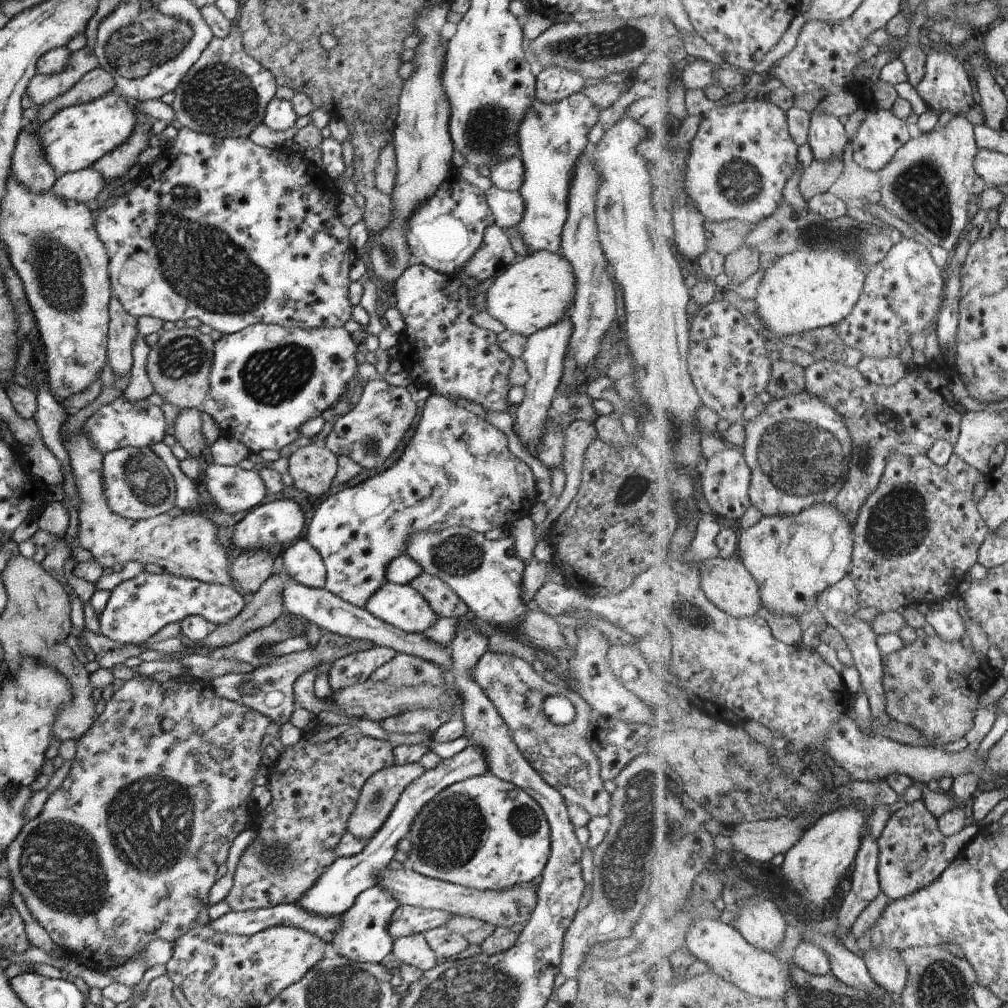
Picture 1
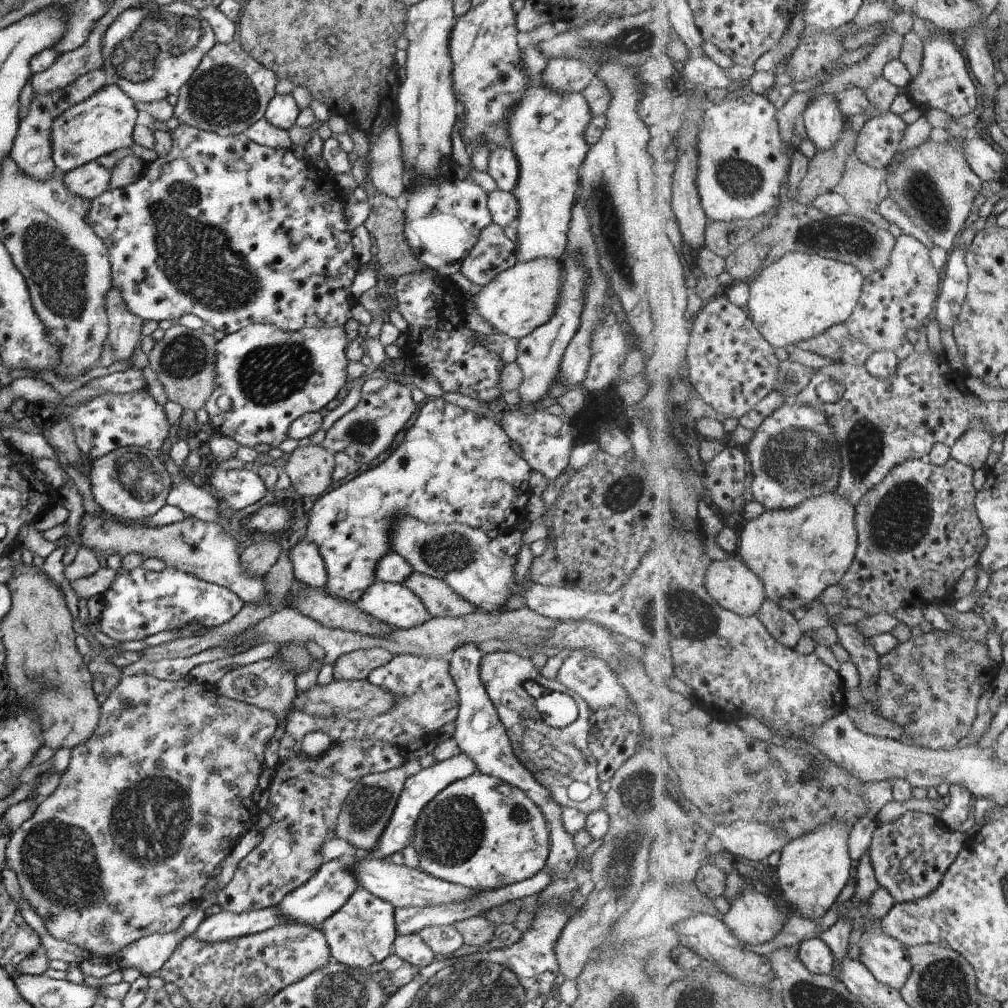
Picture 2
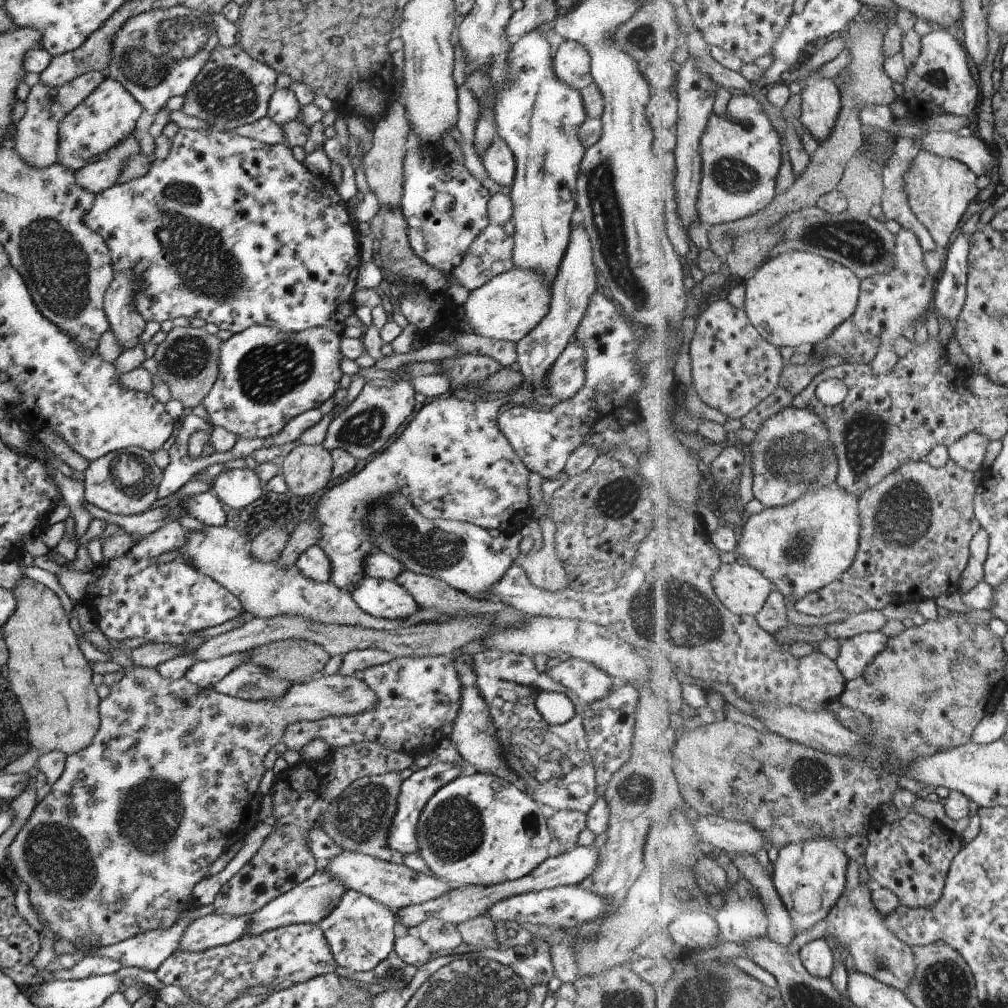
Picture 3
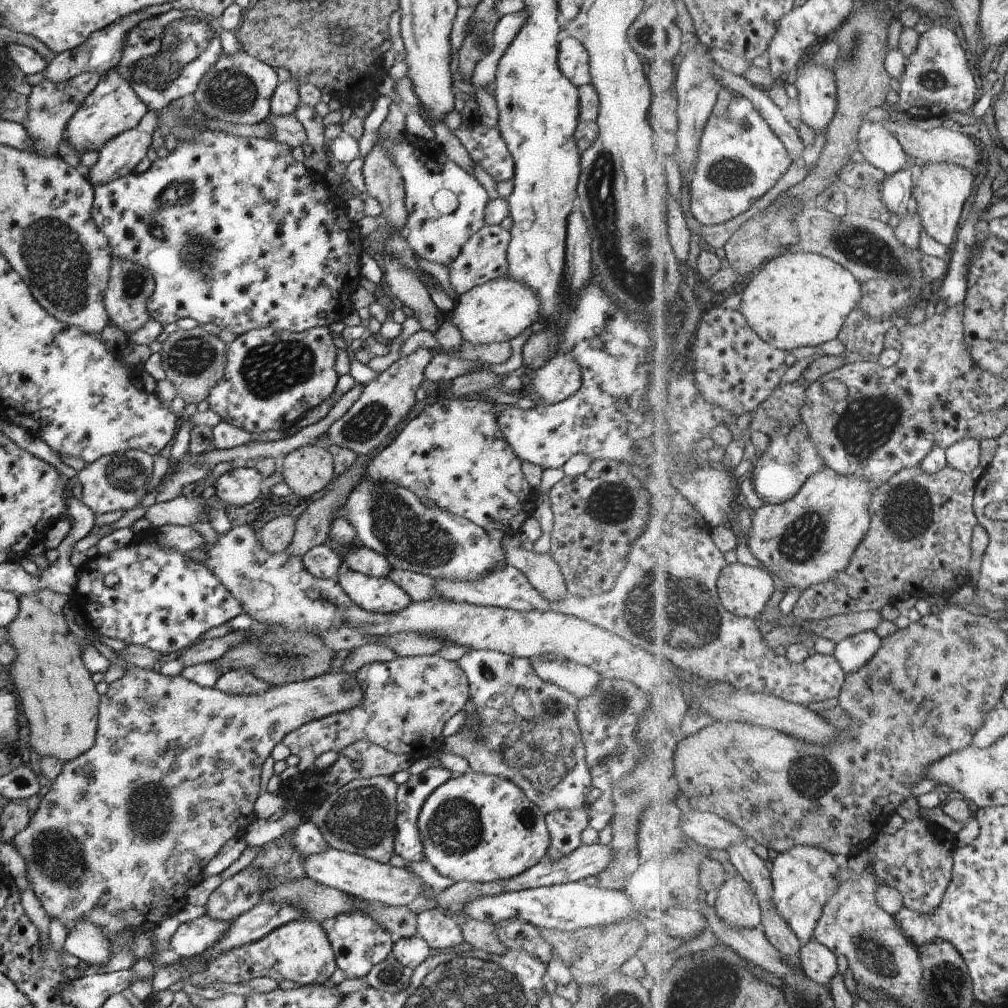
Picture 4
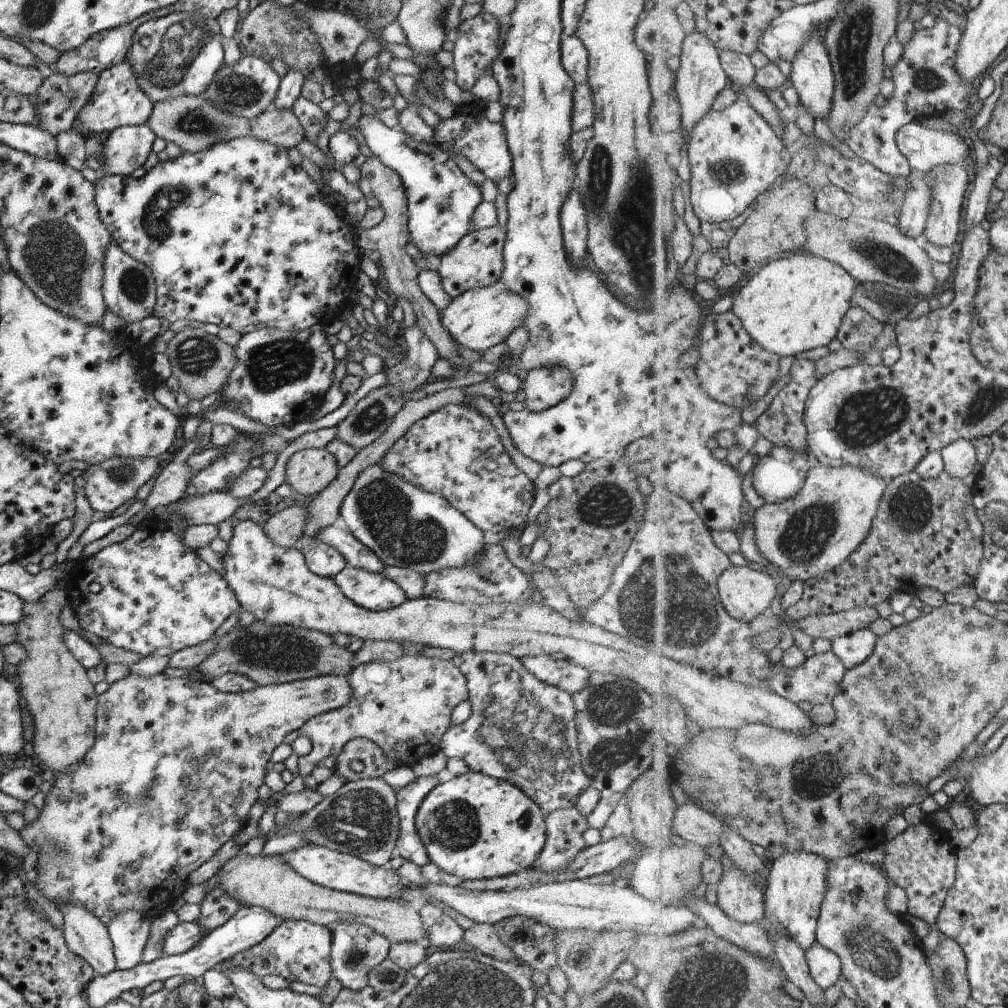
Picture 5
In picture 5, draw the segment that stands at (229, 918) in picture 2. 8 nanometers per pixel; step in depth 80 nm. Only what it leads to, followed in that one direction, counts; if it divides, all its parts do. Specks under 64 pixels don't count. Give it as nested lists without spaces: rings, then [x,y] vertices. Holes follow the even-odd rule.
[[[195,921],[192,922],[178,922],[173,928],[167,930],[162,942],[163,955],[175,955],[187,952],[189,948],[193,948],[204,934],[203,928],[199,928]]]

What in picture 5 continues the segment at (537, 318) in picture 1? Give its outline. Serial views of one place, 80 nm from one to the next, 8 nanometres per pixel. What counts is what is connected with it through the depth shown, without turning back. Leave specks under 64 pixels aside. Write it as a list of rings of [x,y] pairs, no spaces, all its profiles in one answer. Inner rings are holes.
[[[496,282],[467,290],[453,298],[439,313],[439,320],[455,343],[481,354],[497,344],[504,343],[513,328],[520,327],[523,320],[526,320],[526,315],[527,302],[515,296],[515,292],[507,292],[503,284]]]

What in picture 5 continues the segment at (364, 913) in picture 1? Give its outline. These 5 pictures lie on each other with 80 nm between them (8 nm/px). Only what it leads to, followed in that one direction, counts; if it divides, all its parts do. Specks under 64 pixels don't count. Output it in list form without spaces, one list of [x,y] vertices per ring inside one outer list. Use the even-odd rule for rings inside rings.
[[[351,920],[351,922],[337,922],[329,926],[331,932],[331,947],[329,964],[333,977],[342,987],[357,992],[367,985],[367,974],[386,959],[390,944],[373,930]]]

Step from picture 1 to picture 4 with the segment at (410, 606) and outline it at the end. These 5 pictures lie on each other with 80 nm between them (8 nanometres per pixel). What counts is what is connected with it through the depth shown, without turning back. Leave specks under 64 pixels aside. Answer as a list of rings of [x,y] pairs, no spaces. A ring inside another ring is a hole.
[[[343,567],[336,584],[358,608],[374,614],[390,614],[405,608],[410,600],[389,578],[366,576]]]

